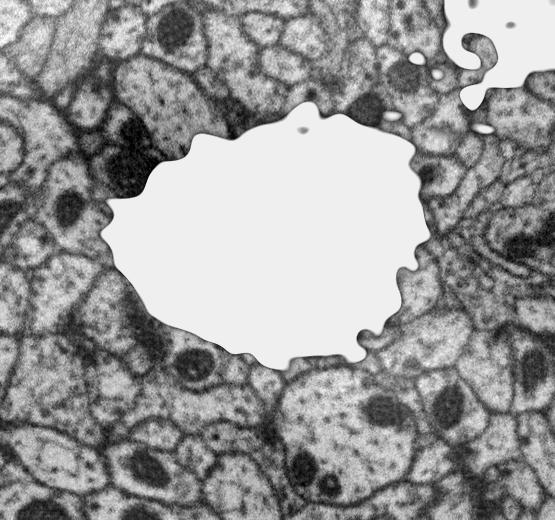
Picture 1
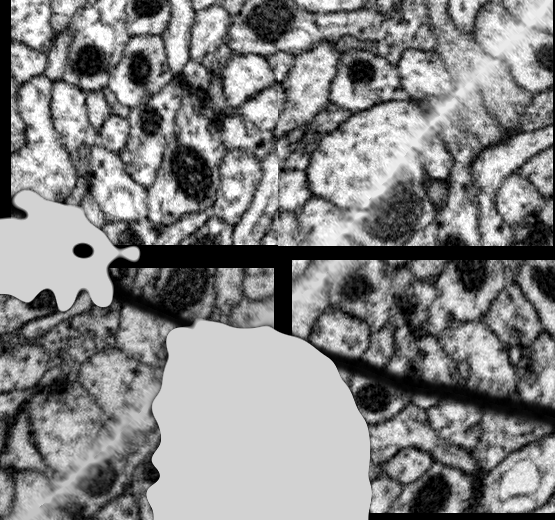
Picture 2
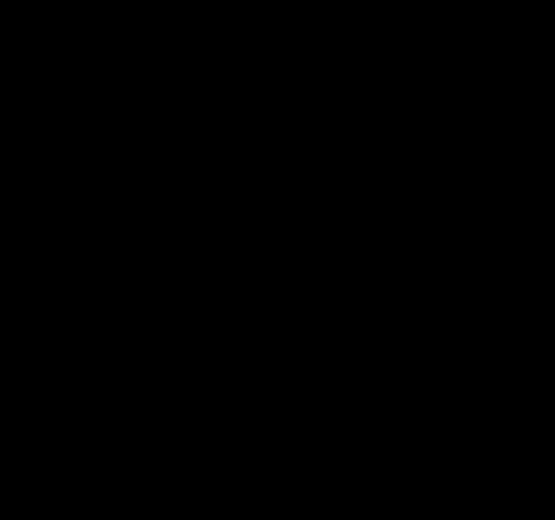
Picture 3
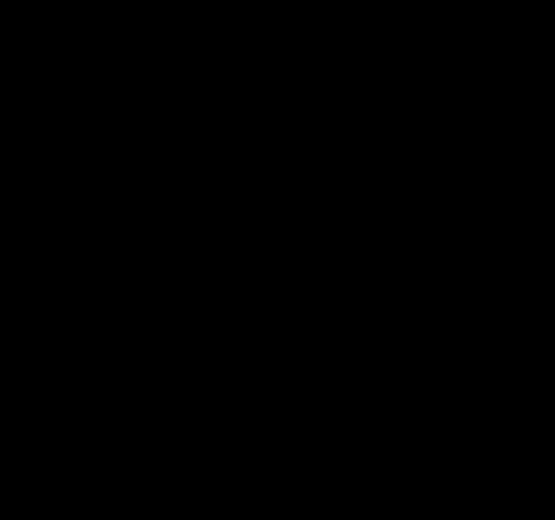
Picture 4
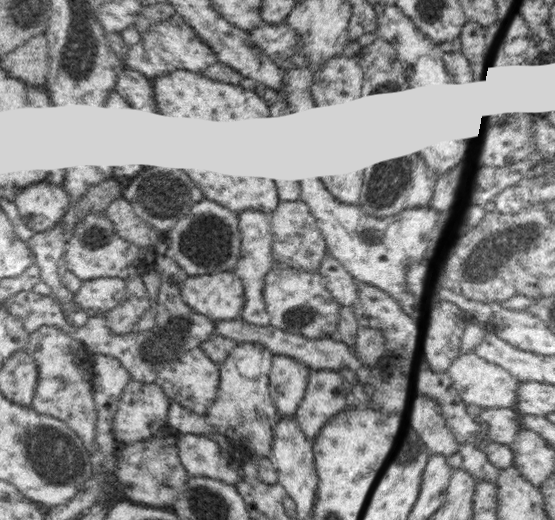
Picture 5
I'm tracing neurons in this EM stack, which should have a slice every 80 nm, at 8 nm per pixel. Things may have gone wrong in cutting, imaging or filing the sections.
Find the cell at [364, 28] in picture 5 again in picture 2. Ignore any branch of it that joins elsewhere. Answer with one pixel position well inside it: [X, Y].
[277, 19]

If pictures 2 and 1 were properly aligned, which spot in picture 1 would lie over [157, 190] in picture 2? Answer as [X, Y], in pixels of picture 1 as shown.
[403, 130]

